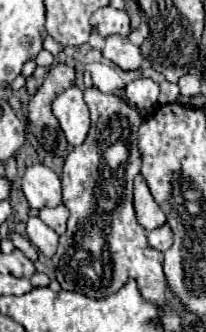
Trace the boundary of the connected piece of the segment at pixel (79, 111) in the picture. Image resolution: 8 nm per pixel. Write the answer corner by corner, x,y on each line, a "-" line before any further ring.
70,86
68,90
64,90
52,102
52,112
58,118
68,144
80,146
86,140
90,128
90,112
82,98
82,90
78,86

